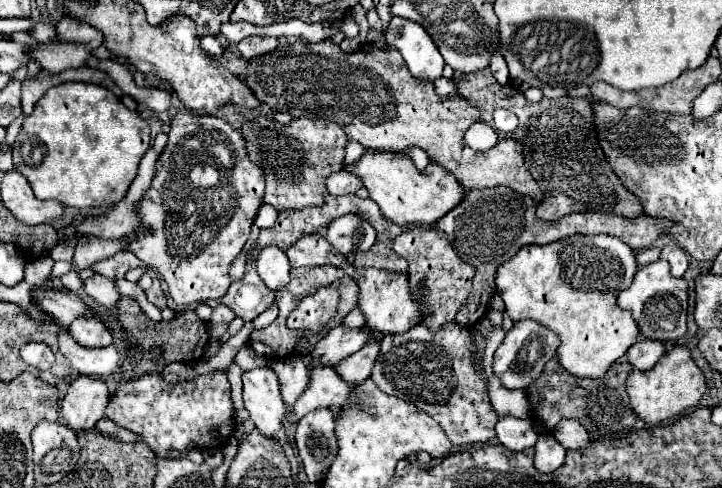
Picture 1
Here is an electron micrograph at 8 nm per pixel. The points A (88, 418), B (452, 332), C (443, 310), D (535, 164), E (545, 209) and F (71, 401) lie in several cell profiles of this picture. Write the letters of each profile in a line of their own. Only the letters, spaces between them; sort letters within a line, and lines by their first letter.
A F
B
C
D E

